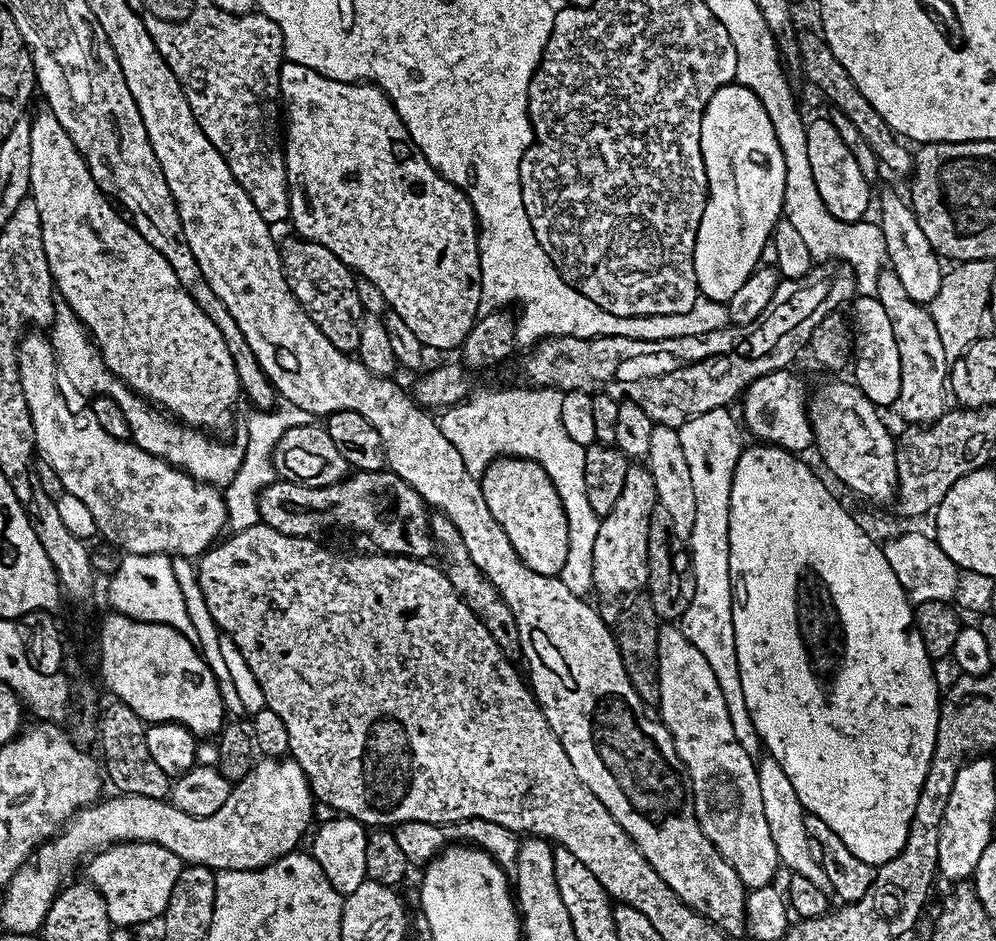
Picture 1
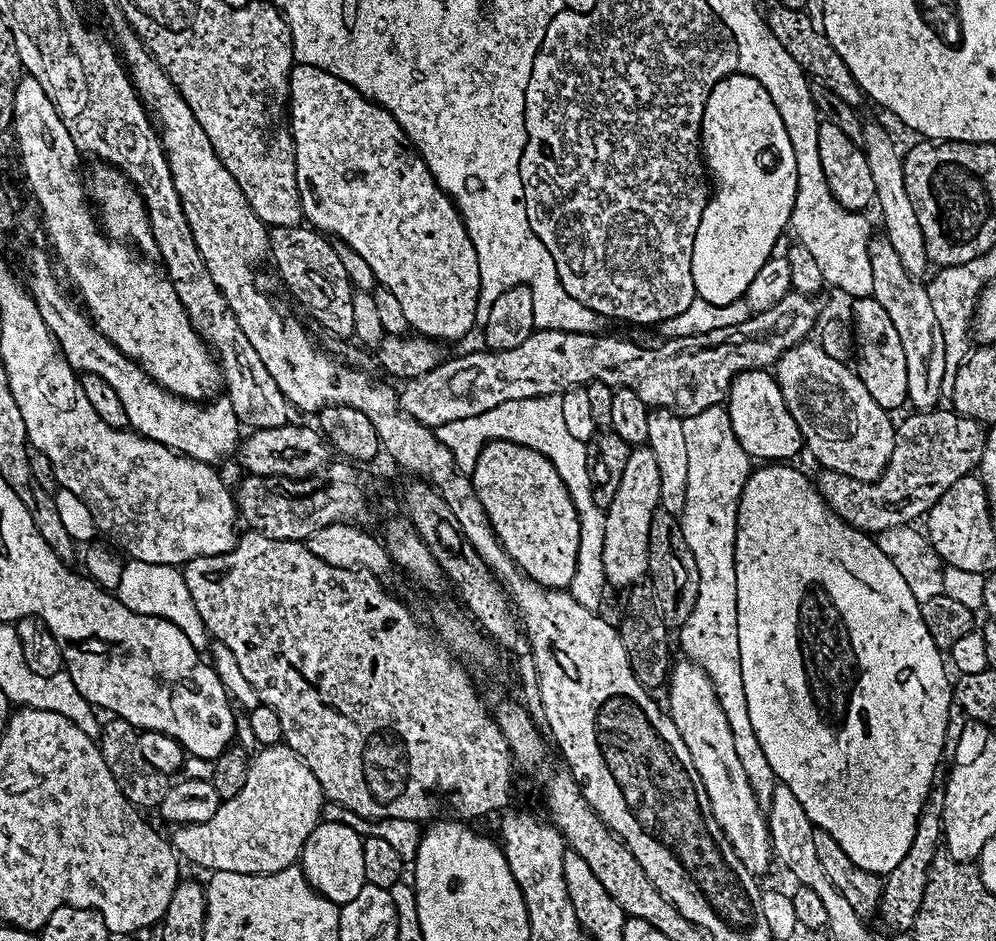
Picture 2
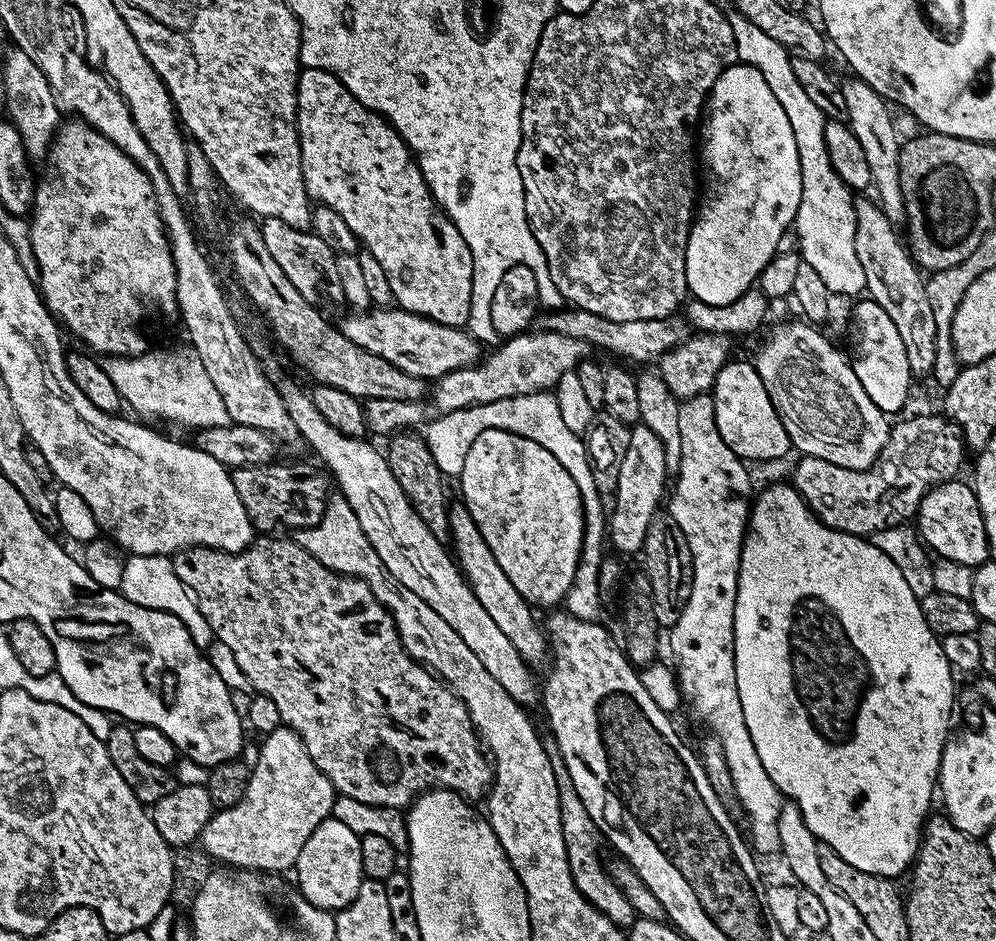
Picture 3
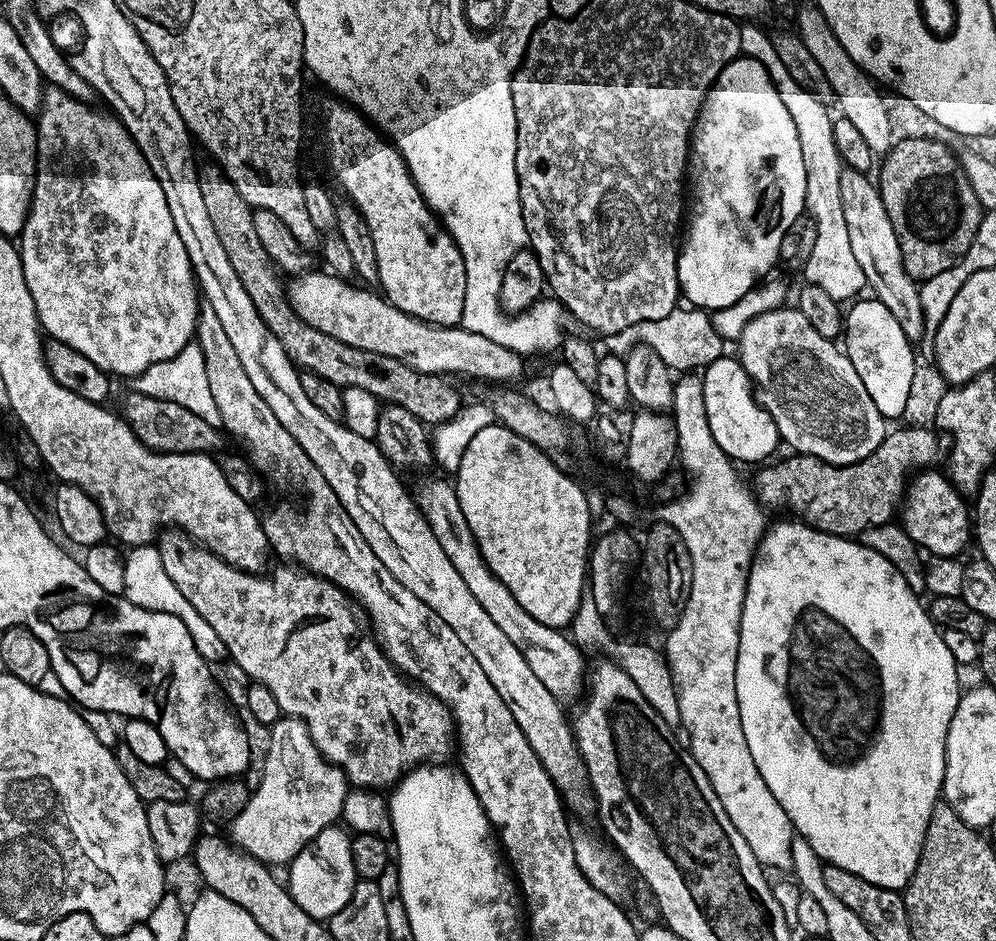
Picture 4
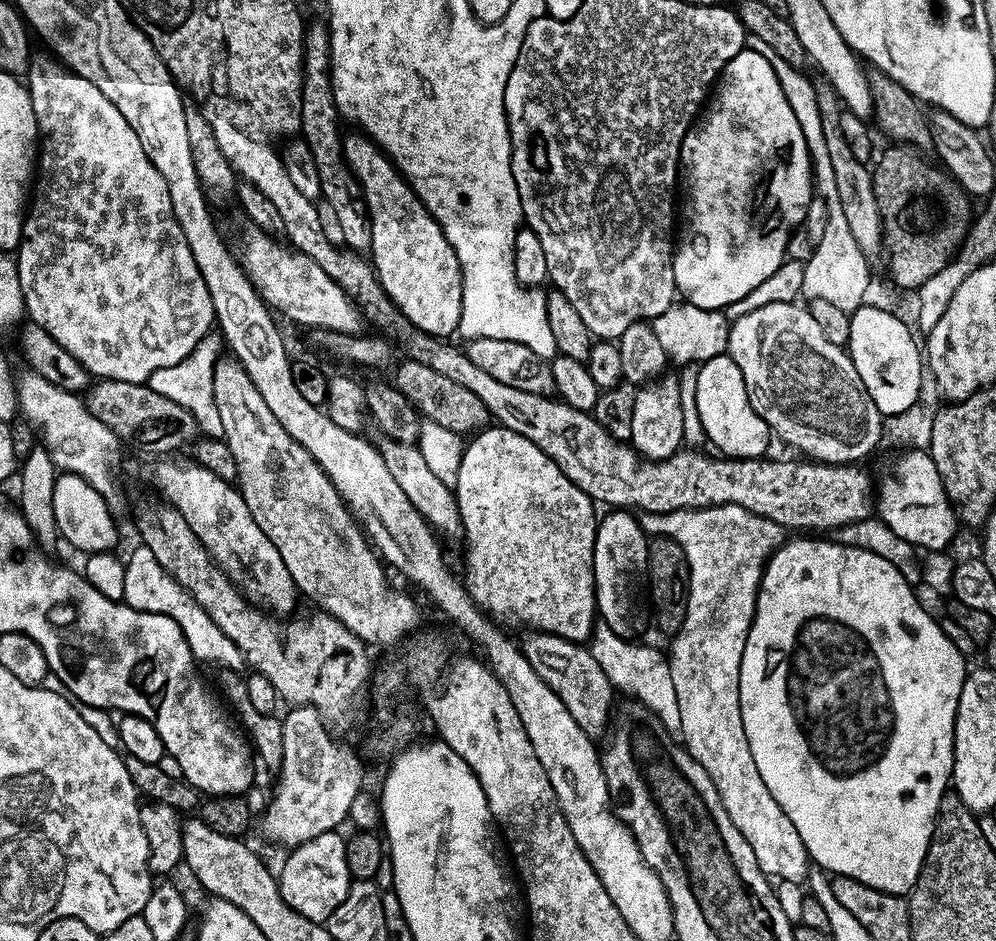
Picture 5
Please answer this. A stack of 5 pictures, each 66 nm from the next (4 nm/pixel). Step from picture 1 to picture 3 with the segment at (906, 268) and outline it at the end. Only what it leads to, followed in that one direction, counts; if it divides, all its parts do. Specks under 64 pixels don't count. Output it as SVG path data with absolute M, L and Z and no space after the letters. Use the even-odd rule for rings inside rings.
M859 78L843 81L840 84L842 98L846 98L846 121L854 130L854 138L858 138L862 150L866 153L866 162L870 166L871 187L876 188L876 198L893 225L898 226L907 221L907 204L901 190L900 178L900 146L892 116L891 107L883 96L879 96L866 81Z

